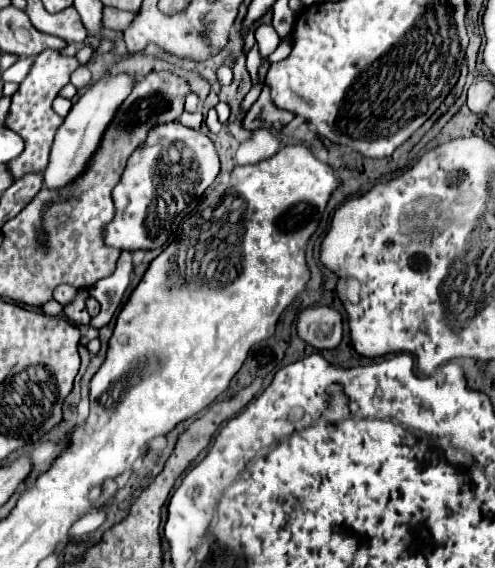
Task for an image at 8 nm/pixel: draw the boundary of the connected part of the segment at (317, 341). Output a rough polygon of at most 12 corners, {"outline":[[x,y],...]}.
{"outline":[[327,306],[305,308],[297,334],[317,350],[339,346],[341,314]]}

